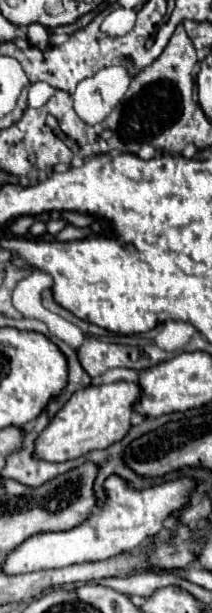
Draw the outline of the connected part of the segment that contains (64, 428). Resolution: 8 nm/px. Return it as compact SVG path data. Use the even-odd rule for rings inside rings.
M113 382L77 390L37 436L35 458L45 462L67 462L91 450L109 448L129 432L129 418L133 416L133 402L137 402L139 392L135 382Z

